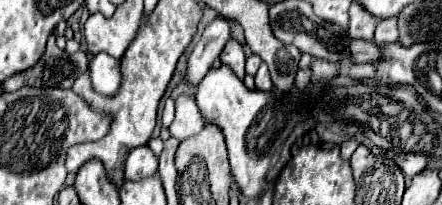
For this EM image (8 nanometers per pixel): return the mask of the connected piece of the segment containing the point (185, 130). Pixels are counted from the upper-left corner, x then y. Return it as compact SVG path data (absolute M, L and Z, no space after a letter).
M185 94L179 96L175 100L175 110L177 110L175 120L169 126L169 132L171 132L173 138L185 140L185 138L191 138L191 136L195 136L203 130L205 120L201 118L193 96L185 96Z

